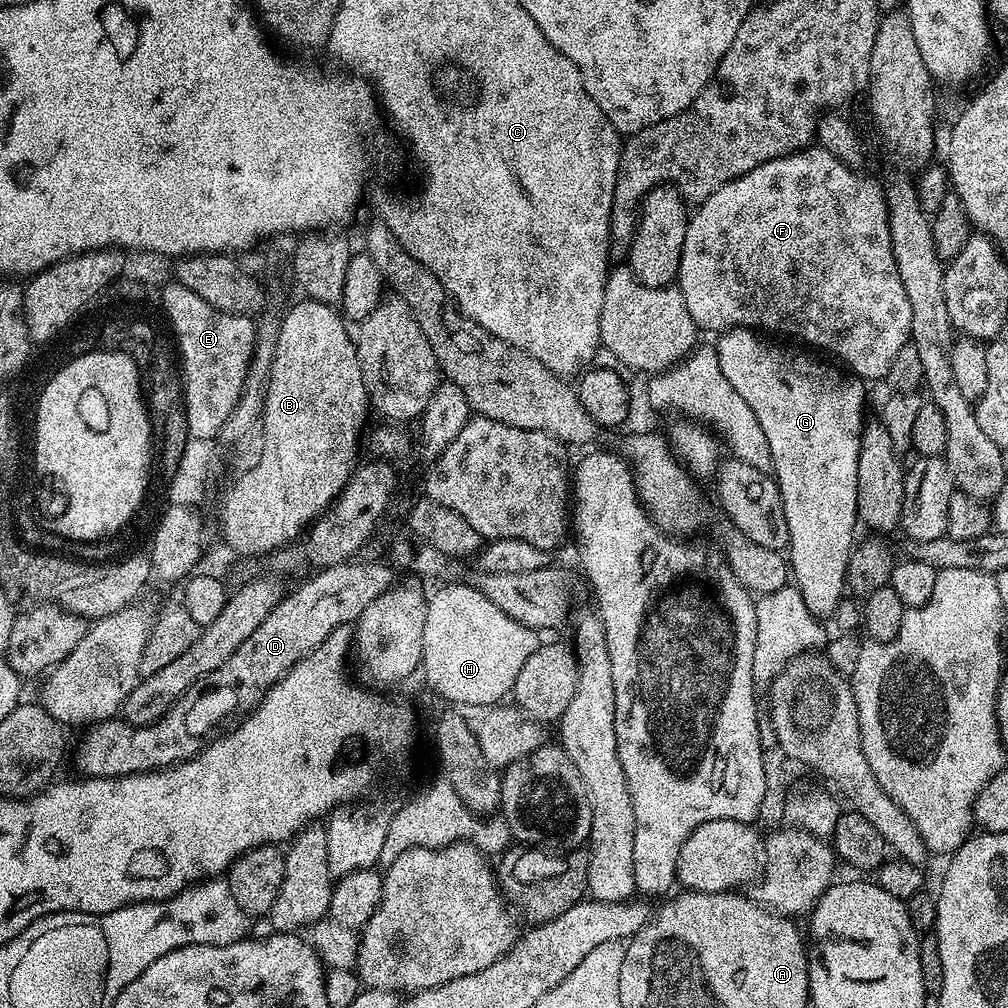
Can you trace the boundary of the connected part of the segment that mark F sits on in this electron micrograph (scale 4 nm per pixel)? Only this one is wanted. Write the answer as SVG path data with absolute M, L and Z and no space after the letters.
M819 146L801 148L789 156L774 158L754 171L747 172L737 180L726 182L710 198L703 200L689 215L686 226L686 242L682 242L680 255L680 274L678 287L682 298L686 302L686 310L690 310L690 318L694 318L697 329L713 334L727 332L730 328L760 327L773 328L776 332L789 332L824 352L833 352L841 365L848 364L847 371L851 375L865 381L883 381L890 370L890 362L898 355L898 350L909 343L910 330L910 302L906 299L906 290L902 287L902 278L898 274L898 266L894 262L892 243L890 242L890 226L888 225L888 202L886 192L868 176L862 175L855 168L848 168L846 164L834 158L833 154Z

